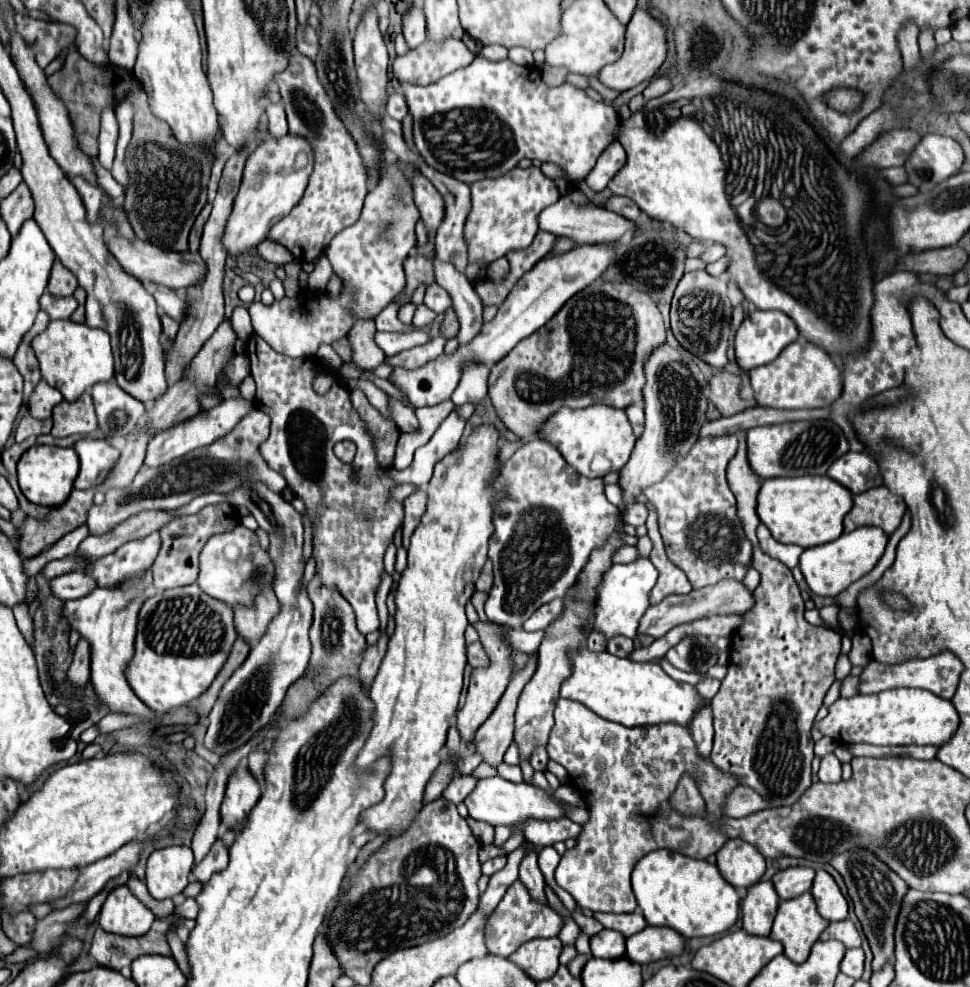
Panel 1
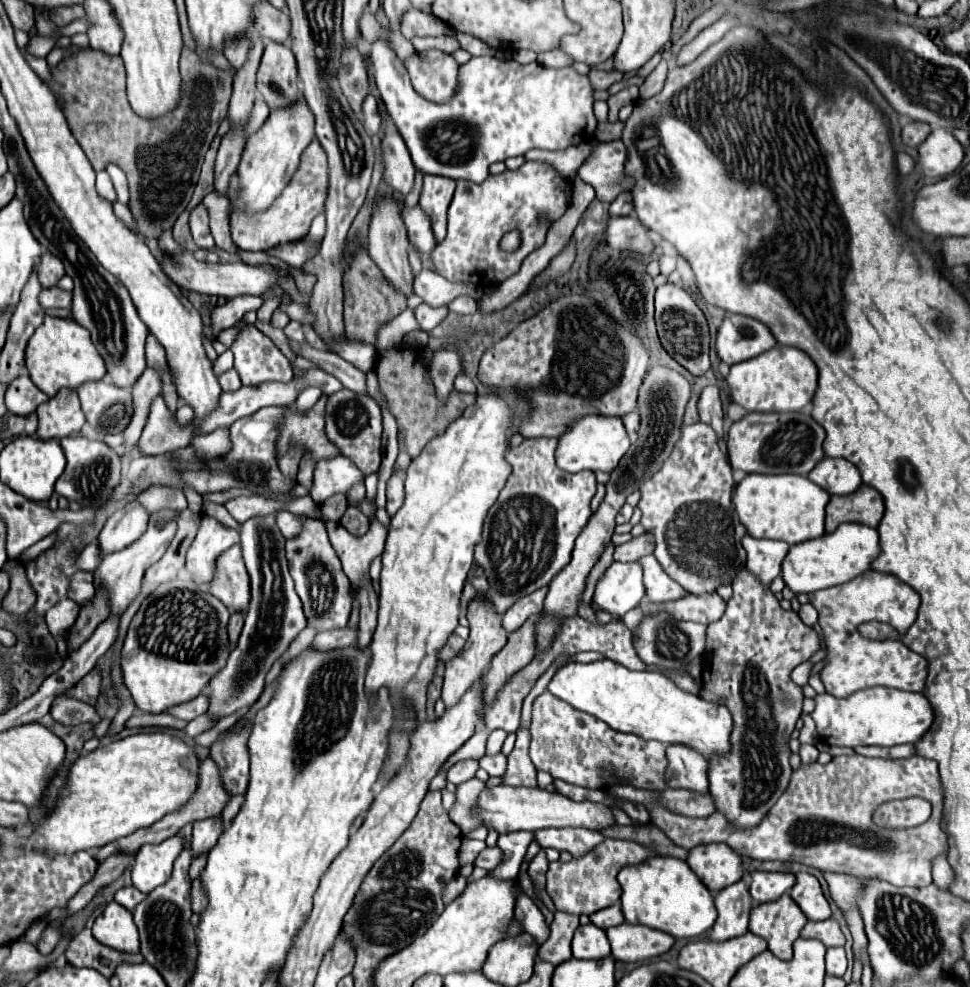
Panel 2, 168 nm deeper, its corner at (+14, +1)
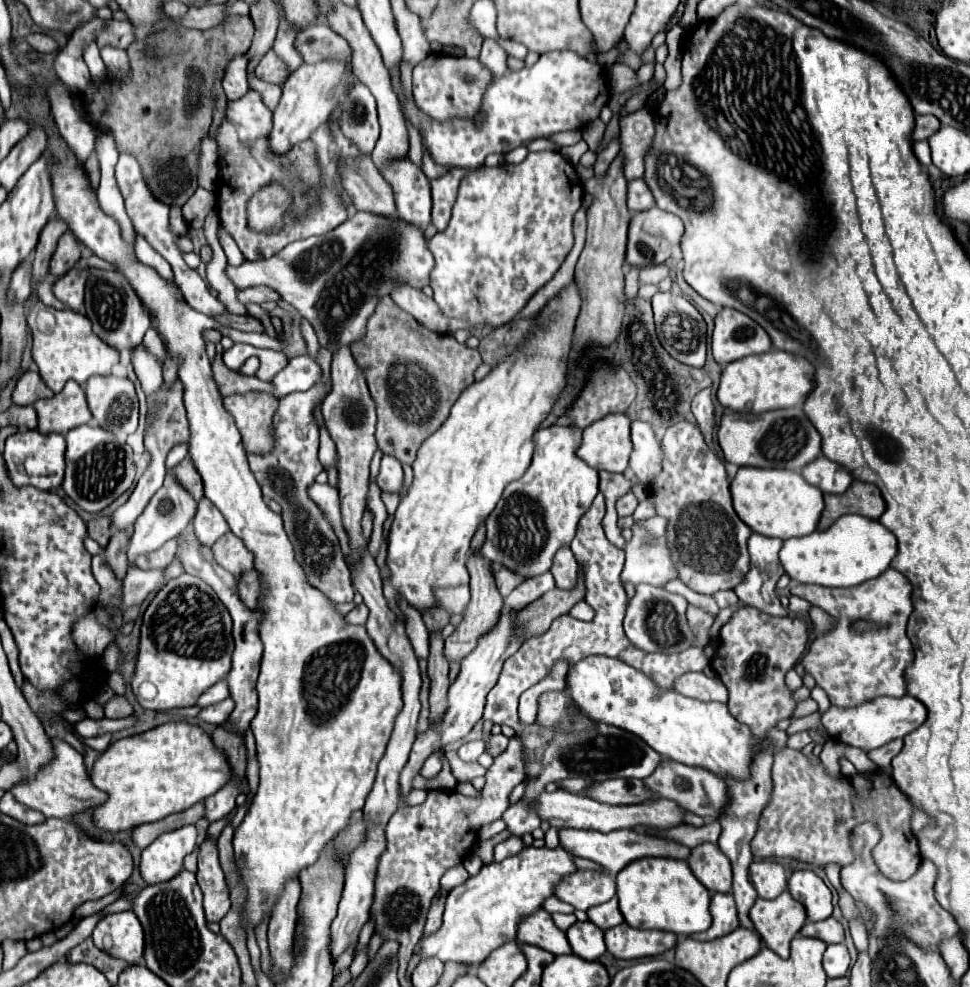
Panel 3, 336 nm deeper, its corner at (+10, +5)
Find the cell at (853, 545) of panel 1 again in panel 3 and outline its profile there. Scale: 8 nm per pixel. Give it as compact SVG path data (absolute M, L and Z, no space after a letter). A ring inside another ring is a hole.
M843 515L829 529L787 539L779 551L785 573L799 583L823 587L853 587L881 575L897 555L897 539L879 521L863 515Z

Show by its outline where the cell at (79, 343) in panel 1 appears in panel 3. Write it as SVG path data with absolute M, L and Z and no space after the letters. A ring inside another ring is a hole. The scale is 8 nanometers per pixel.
M39 301L33 305L33 311L27 313L27 323L33 333L33 359L39 367L41 379L53 393L59 393L69 379L85 385L91 375L111 375L113 365L119 363L119 351L113 351L113 347L97 339L89 319L81 313L69 309L57 311Z

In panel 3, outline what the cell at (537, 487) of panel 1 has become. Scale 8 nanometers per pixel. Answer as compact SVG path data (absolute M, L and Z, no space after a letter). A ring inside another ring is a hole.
M551 425L535 433L535 453L525 475L509 483L487 519L487 539L481 555L497 561L523 577L535 577L551 569L561 545L569 545L581 515L599 493L599 473L575 455L581 429Z

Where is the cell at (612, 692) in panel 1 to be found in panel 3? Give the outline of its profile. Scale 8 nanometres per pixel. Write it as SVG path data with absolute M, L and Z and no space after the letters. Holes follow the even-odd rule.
M599 655L599 657L587 657L587 659L579 661L577 665L571 667L571 671L567 675L567 687L571 691L571 699L575 701L575 705L581 711L585 711L591 719L603 721L607 725L621 727L621 729L641 737L659 755L663 755L663 757L667 757L671 761L679 761L683 765L707 769L707 771L715 773L717 777L745 781L751 775L753 757L763 749L775 751L775 741L773 739L755 737L745 723L739 723L729 713L727 705L723 705L723 703L705 703L705 701L699 701L699 699L691 699L691 697L685 697L685 695L677 693L675 689L661 691L649 677L645 677L641 671L625 665L619 659Z

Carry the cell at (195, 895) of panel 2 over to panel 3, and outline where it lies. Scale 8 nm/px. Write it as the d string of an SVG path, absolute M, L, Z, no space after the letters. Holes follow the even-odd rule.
M213 839L199 845L197 883L203 891L203 909L207 921L221 921L229 911L229 887L219 865L219 851Z

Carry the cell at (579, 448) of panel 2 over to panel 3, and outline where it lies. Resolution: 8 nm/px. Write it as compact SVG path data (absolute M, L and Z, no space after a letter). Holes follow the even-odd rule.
M623 413L595 421L583 429L583 441L577 455L593 469L623 473L633 449L629 425L631 421Z

